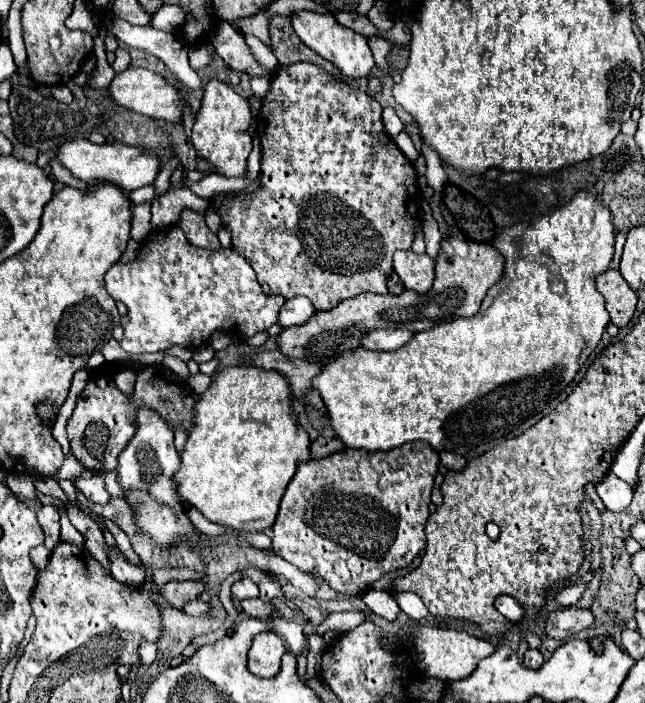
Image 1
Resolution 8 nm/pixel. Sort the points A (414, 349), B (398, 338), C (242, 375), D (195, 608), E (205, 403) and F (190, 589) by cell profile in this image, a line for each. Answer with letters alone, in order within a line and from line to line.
A
B
C E
D
F

